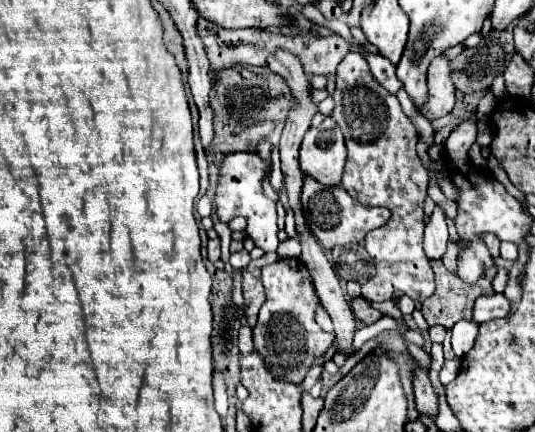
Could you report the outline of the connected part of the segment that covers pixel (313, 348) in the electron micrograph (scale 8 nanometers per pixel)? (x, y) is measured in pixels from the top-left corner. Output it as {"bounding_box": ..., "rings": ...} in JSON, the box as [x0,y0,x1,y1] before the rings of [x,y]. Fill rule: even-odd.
{"bounding_box":[253,259,335,383],"rings":[[[279,259],[277,263],[261,269],[261,279],[267,289],[267,301],[259,311],[259,321],[253,327],[253,345],[261,357],[265,357],[269,371],[275,379],[287,383],[301,383],[311,369],[313,361],[323,357],[333,345],[335,335],[325,333],[315,323],[315,311],[319,297],[313,291],[313,277],[309,275],[301,259]]]}

